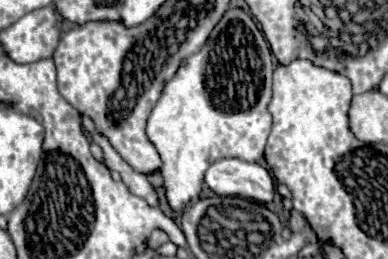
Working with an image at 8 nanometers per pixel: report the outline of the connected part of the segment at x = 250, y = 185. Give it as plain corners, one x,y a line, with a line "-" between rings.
220,159
212,163
204,181
218,195
238,195
258,203
270,203
276,195
270,171
260,163
240,159

